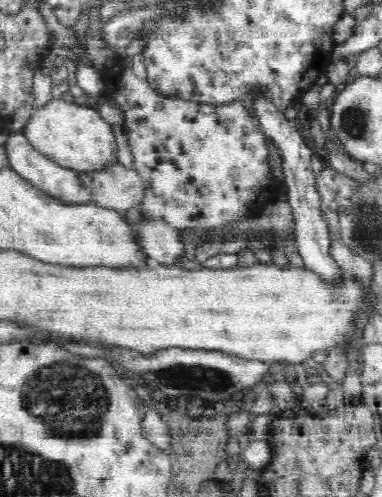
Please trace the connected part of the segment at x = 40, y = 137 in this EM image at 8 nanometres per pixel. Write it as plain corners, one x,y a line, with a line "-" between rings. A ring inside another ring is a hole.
52,99
43,108
33,111
22,132
39,152
65,168
95,172
121,165
112,124
101,116
97,108
89,105

